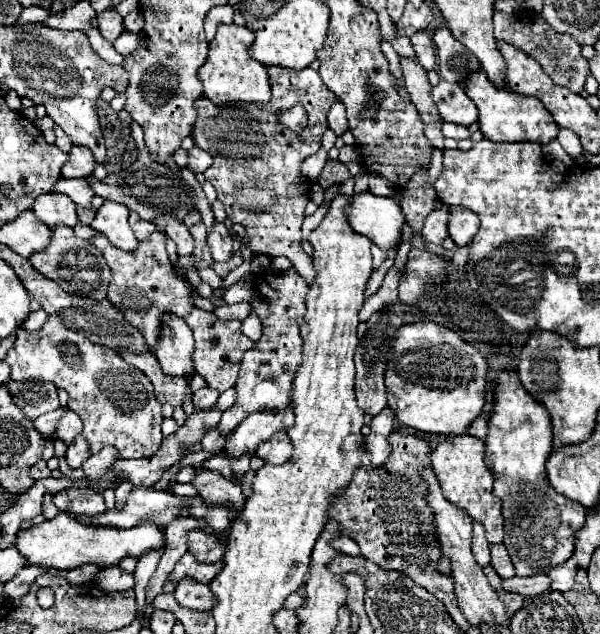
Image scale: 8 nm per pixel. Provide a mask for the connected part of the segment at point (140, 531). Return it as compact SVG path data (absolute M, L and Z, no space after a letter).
M58 513L52 521L44 521L26 531L18 531L16 547L18 551L22 551L22 555L26 555L30 565L74 569L74 567L92 563L98 567L112 567L112 565L118 565L124 557L140 559L148 551L164 549L166 545L164 535L166 531L152 521L140 523L130 529L116 529L112 525L92 525L88 521L74 519L68 513Z

